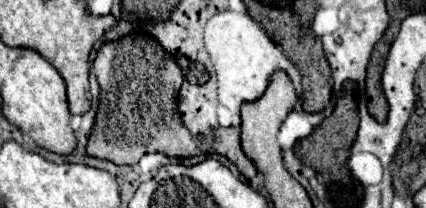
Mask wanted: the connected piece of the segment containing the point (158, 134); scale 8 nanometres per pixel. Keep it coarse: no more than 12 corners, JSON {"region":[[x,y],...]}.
{"region":[[152,36],[104,44],[88,156],[216,152],[246,178],[240,128],[190,136],[182,70]]}

